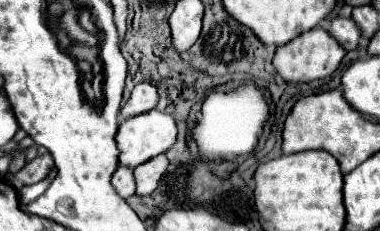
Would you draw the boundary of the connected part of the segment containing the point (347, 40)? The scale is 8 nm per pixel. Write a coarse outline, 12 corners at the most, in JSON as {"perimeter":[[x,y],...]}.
{"perimeter":[[332,17],[328,33],[346,51],[356,49],[360,29],[352,19]]}

